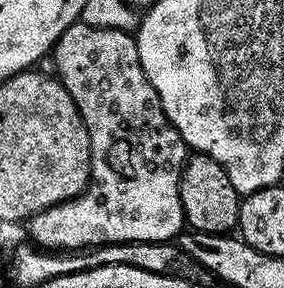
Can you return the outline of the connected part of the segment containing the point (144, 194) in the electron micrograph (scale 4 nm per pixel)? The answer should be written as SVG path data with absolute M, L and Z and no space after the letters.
M76 22L60 34L52 49L56 79L72 94L90 139L90 183L80 195L31 216L29 239L51 252L99 248L102 244L173 241L186 224L181 204L181 172L188 149L160 106L160 98L140 66L138 41L129 31L100 29Z

